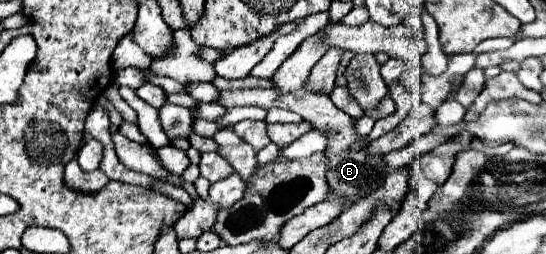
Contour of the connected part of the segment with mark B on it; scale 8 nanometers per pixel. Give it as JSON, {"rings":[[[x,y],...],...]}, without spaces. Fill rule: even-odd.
{"rings":[[[237,89],[237,91],[221,91],[219,103],[227,109],[231,107],[245,107],[245,105],[257,105],[263,109],[271,109],[271,107],[279,107],[279,109],[287,109],[287,111],[295,111],[303,117],[303,121],[309,121],[313,129],[321,131],[327,135],[329,143],[325,149],[325,157],[327,157],[327,185],[329,191],[333,195],[337,195],[339,199],[345,199],[349,203],[355,203],[367,195],[371,195],[375,189],[379,189],[387,177],[387,169],[385,169],[385,161],[381,155],[369,155],[367,153],[367,135],[359,135],[355,131],[355,119],[349,117],[347,113],[343,113],[341,109],[337,109],[333,105],[333,101],[327,95],[321,93],[313,93],[307,89],[299,89],[295,93],[279,93],[277,89]],[[351,145],[361,145],[359,151],[351,151]]]}

